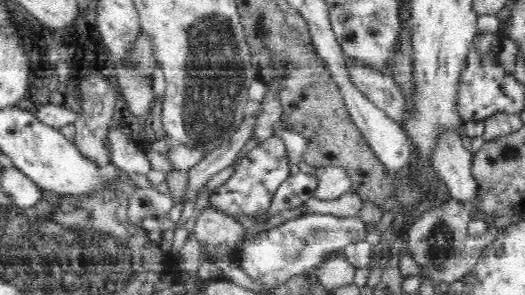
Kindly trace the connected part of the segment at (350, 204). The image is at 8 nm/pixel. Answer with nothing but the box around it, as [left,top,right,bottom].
[302,190,363,217]

